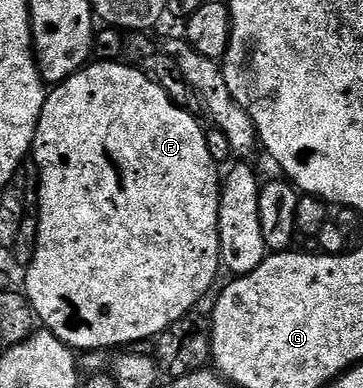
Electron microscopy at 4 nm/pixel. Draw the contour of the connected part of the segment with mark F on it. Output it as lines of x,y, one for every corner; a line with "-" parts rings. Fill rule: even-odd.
90,62
74,72
60,84
49,89
42,113
36,126
32,161
38,167
38,216
33,240
34,257
25,269
24,295
35,317
45,331
60,338
71,350
89,350
123,346
138,346
141,340
153,341
172,322
193,313
198,299
214,284
220,273
220,238
218,237
218,211
222,180
219,165
208,152
205,127
198,125
199,117
187,112
169,97
158,81
144,73
141,67
129,68
123,62

